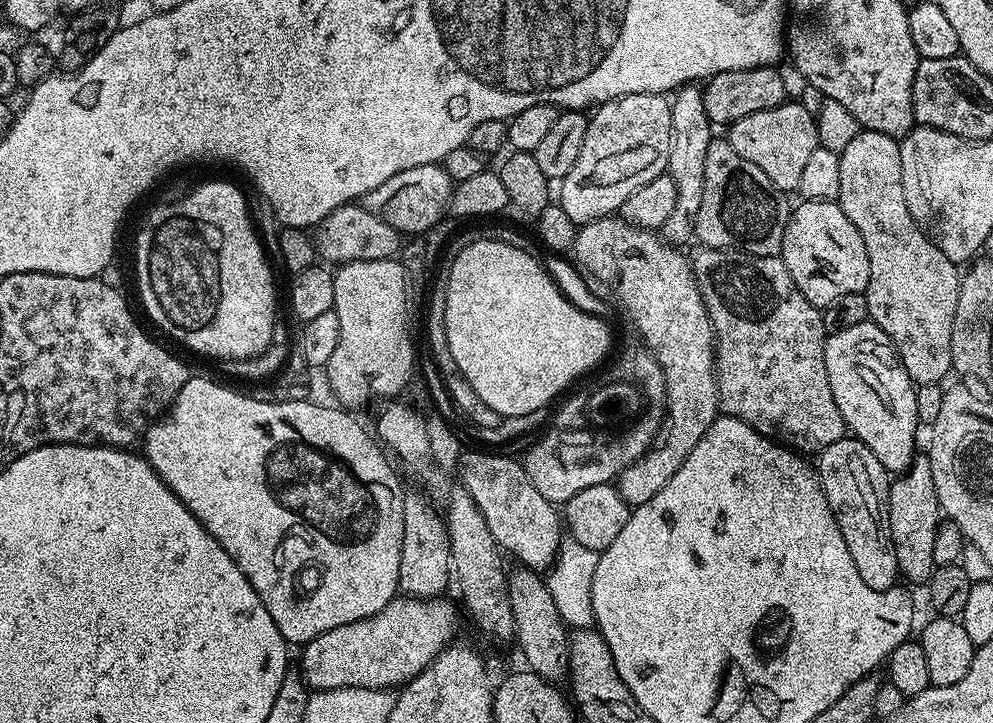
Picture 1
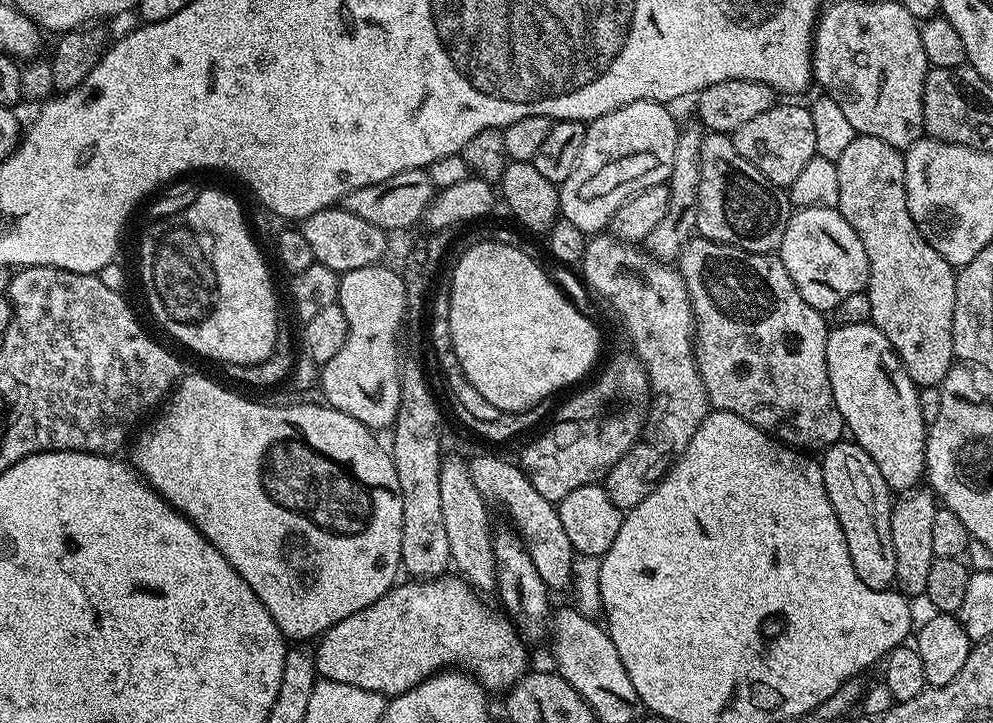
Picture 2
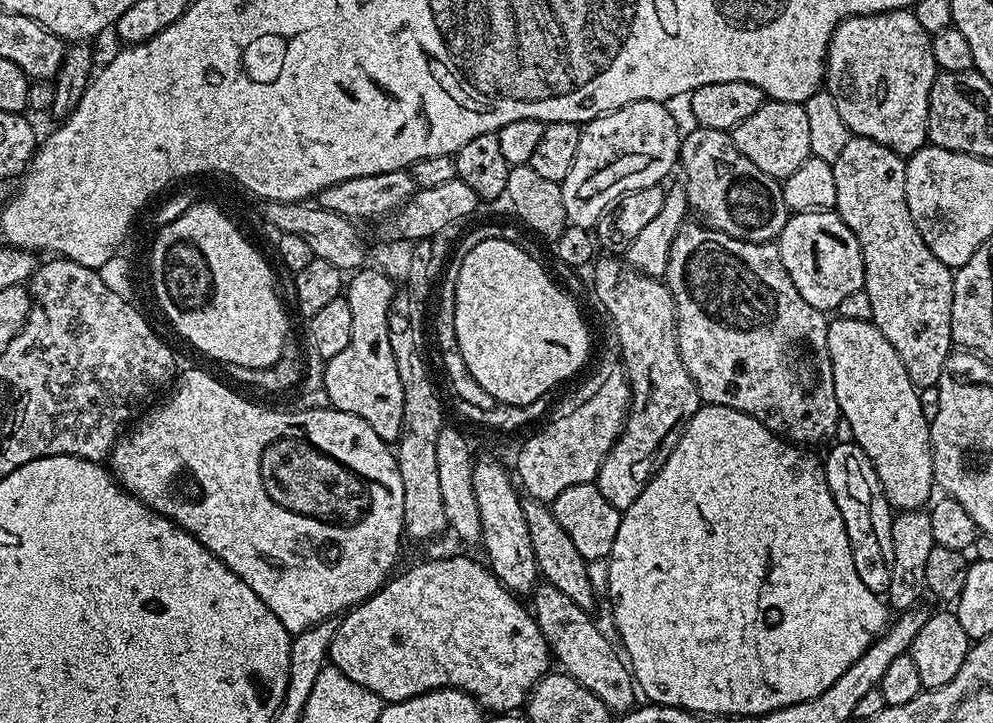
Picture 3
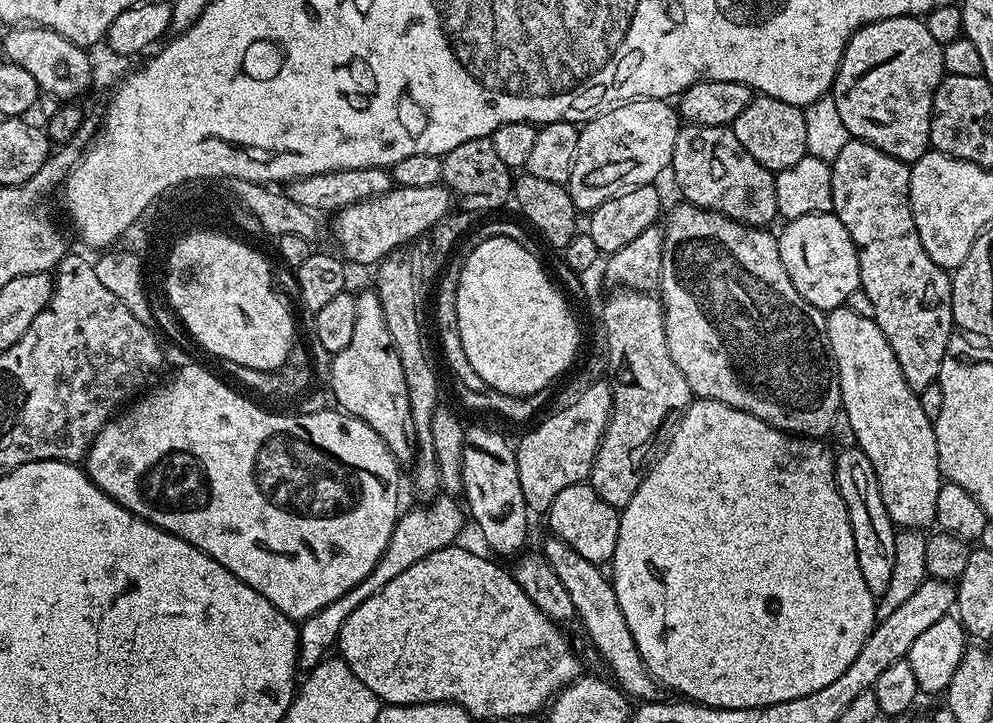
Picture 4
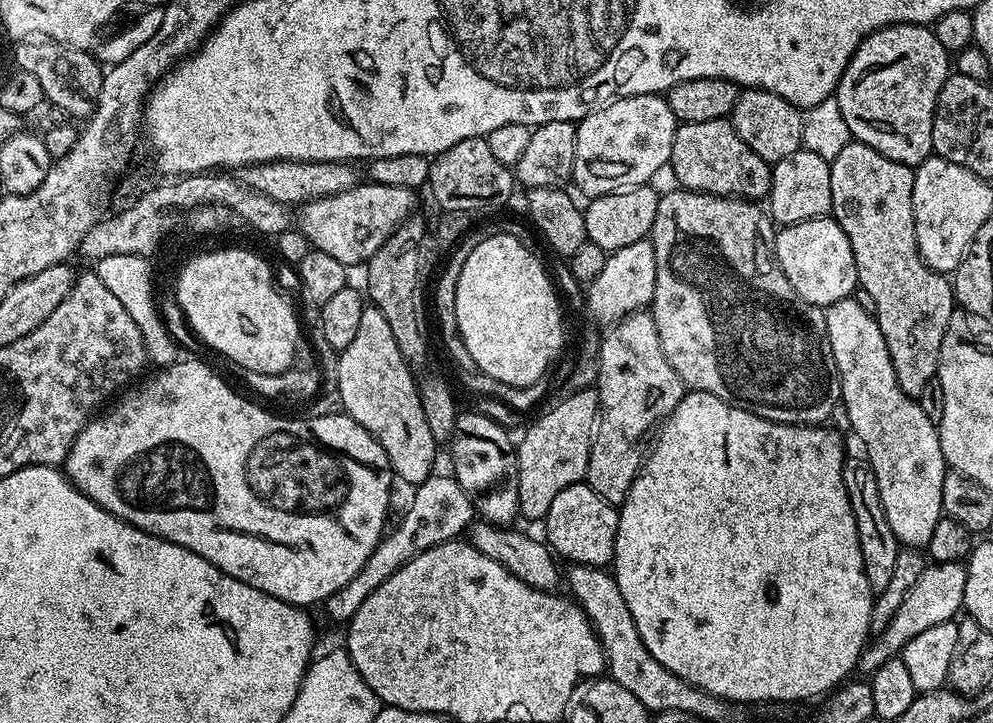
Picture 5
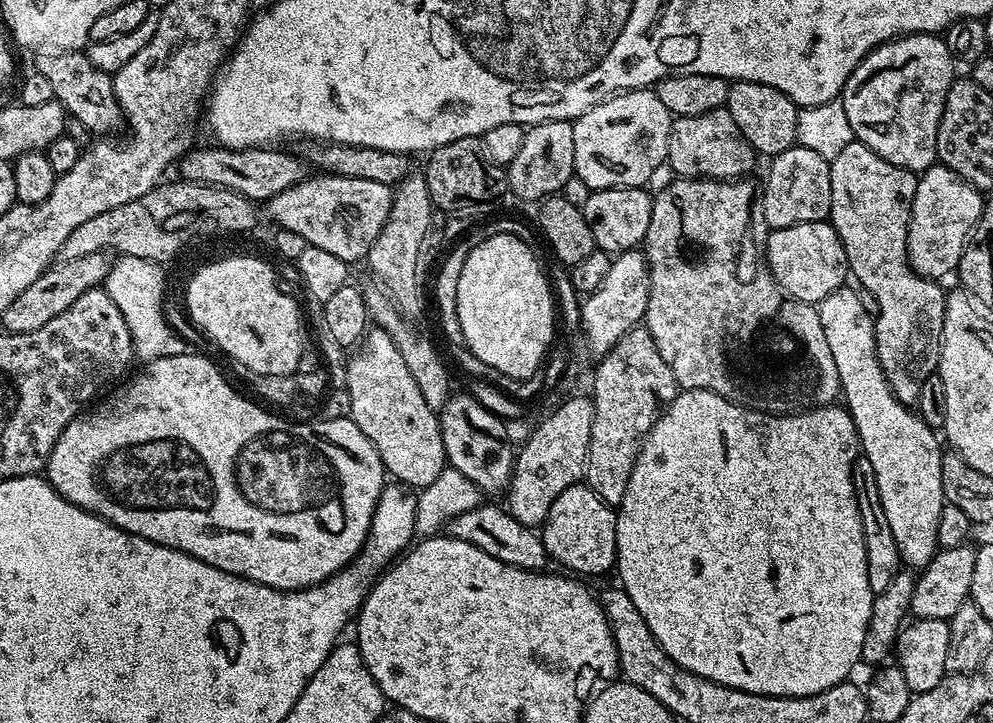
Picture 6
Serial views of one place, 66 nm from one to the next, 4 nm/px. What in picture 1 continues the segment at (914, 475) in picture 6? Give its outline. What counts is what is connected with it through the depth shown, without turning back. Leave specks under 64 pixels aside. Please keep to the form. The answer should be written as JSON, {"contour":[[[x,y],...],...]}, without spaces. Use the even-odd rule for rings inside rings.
{"contour":[[[871,319],[858,322],[858,326],[849,326],[847,330],[831,333],[824,342],[824,361],[826,378],[830,378],[830,394],[838,402],[838,410],[844,419],[844,427],[855,439],[862,441],[872,451],[874,458],[882,462],[885,472],[899,474],[912,465],[913,456],[917,455],[916,428],[916,389],[917,385],[906,374],[900,364],[900,357],[892,347],[890,338]]]}

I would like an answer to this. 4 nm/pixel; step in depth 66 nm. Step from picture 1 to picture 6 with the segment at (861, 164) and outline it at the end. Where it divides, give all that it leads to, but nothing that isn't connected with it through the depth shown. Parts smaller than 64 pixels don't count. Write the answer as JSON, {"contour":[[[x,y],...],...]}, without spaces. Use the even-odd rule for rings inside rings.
{"contour":[[[859,142],[848,144],[830,163],[831,226],[842,242],[851,275],[856,275],[855,283],[870,290],[870,294],[878,298],[880,309],[874,318],[878,362],[898,402],[915,405],[918,393],[922,390],[922,382],[926,382],[926,378],[933,375],[934,369],[940,363],[940,339],[946,299],[945,289],[940,289],[941,285],[937,281],[919,276],[908,263],[908,217],[916,193],[917,173],[902,166],[894,166],[894,162],[886,162],[878,154],[874,154],[874,150]]]}

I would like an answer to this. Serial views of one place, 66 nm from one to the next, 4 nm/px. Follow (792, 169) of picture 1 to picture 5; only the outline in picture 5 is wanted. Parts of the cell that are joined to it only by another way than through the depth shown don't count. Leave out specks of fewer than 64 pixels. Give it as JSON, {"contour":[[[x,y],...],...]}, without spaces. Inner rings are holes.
{"contour":[[[745,87],[738,102],[734,102],[730,119],[738,138],[742,138],[742,142],[746,142],[746,146],[750,146],[750,150],[754,150],[754,154],[758,154],[758,158],[762,158],[769,166],[801,151],[804,143],[804,116],[801,109],[795,108],[790,102],[786,102],[786,98],[770,90]]]}

